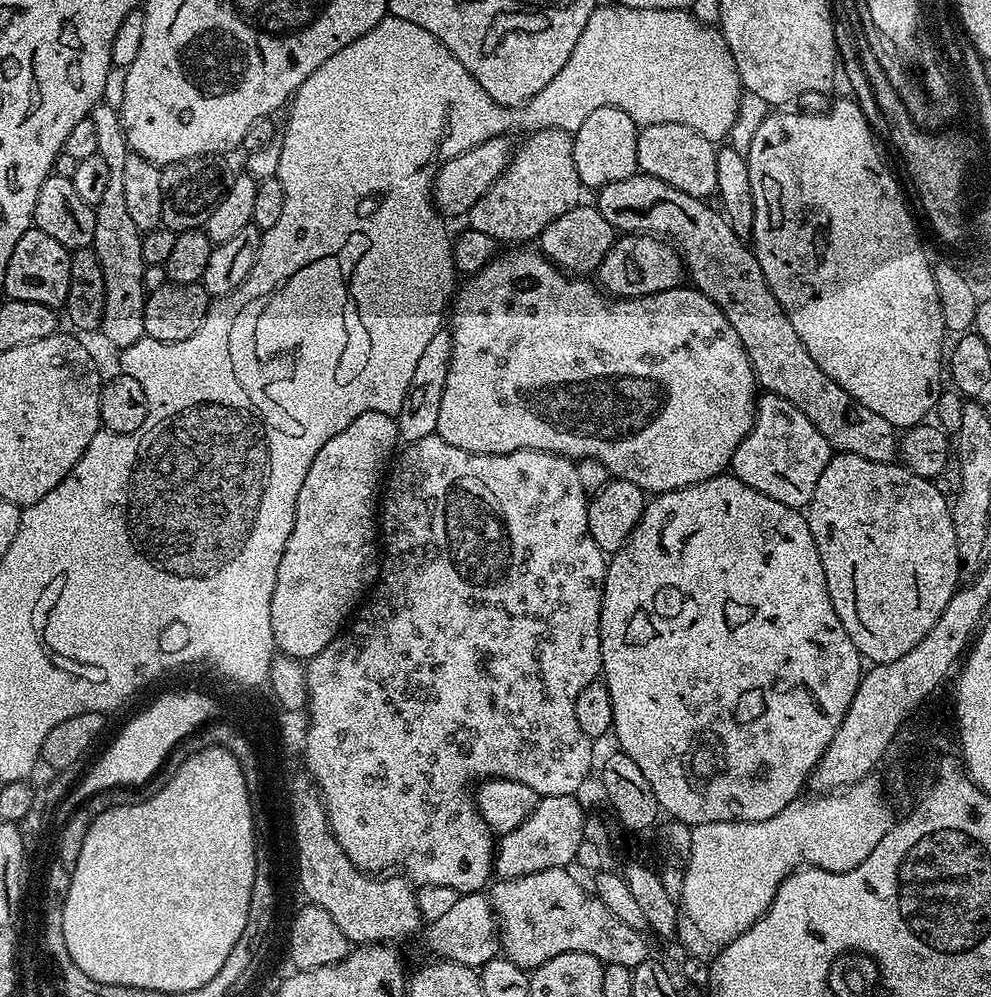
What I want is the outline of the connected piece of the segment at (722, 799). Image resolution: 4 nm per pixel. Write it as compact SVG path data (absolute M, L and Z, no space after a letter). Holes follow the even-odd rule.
M721 474L700 485L686 486L673 492L653 495L644 505L644 513L634 526L630 538L617 552L611 553L604 569L604 597L600 607L600 666L604 685L610 690L610 702L614 706L612 732L619 751L634 758L638 770L646 774L654 798L658 798L661 809L671 819L680 820L689 826L709 824L710 822L762 822L774 818L786 806L790 806L801 795L809 783L816 763L822 758L834 730L842 722L850 702L860 685L862 657L859 650L850 642L846 626L838 618L830 602L826 586L826 574L822 570L822 558L810 534L807 515L803 511L774 502L766 494L746 486L738 477ZM696 740L704 744L720 744L720 756L724 765L720 772L712 772L708 763L712 756L704 752L697 758L697 768L692 776L700 784L692 781L688 773L688 751Z

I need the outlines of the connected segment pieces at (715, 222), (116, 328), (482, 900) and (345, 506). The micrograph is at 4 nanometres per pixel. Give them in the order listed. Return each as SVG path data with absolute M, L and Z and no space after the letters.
M637 174L630 178L622 178L622 182L610 182L595 193L594 207L610 222L620 234L635 234L636 236L654 236L667 238L680 254L686 269L687 279L691 287L697 288L710 302L714 302L726 314L730 326L734 326L734 334L742 338L742 346L750 358L750 366L756 375L756 383L764 392L773 392L786 402L798 406L814 426L826 438L828 445L837 453L858 454L858 458L866 458L870 462L893 463L898 456L898 432L886 418L874 414L874 410L866 410L862 402L858 402L838 382L830 379L823 370L810 358L806 346L802 346L802 338L798 338L794 326L790 326L790 318L782 310L778 298L770 290L766 278L762 274L762 266L758 266L755 251L745 241L734 234L727 219L708 202L694 198L690 194L682 194L682 190L674 190L674 186L666 186L653 176Z
M101 102L94 106L91 119L94 122L98 137L96 155L106 158L106 166L110 170L110 182L106 182L106 190L102 194L102 202L95 204L94 238L92 251L96 253L102 266L102 278L106 282L106 302L99 331L113 344L117 350L132 348L134 342L144 337L144 301L146 293L142 274L146 267L143 258L142 233L126 207L126 193L122 187L122 166L130 155L128 139L124 133L124 124L115 103Z
M483 891L460 894L446 914L423 929L423 936L425 946L436 955L433 957L477 970L486 962L497 959L501 951L496 914L492 910L491 899Z
M363 412L358 414L358 418L354 418L354 422L350 422L350 426L346 426L346 430L334 434L334 438L330 438L330 442L326 442L322 450L314 454L314 462L310 462L310 471L306 473L306 482L302 482L302 490L298 490L294 530L290 530L290 538L286 542L282 562L278 562L278 578L274 582L274 598L270 602L270 630L274 634L277 649L283 655L293 656L301 662L311 660L335 636L340 635L342 629L349 623L350 617L357 611L358 605L365 599L366 593L375 585L382 563L382 548L378 543L378 501L382 496L382 481L385 479L386 469L393 463L394 453L397 451L396 444L398 445L399 440L400 431L394 416L387 416L381 412Z

